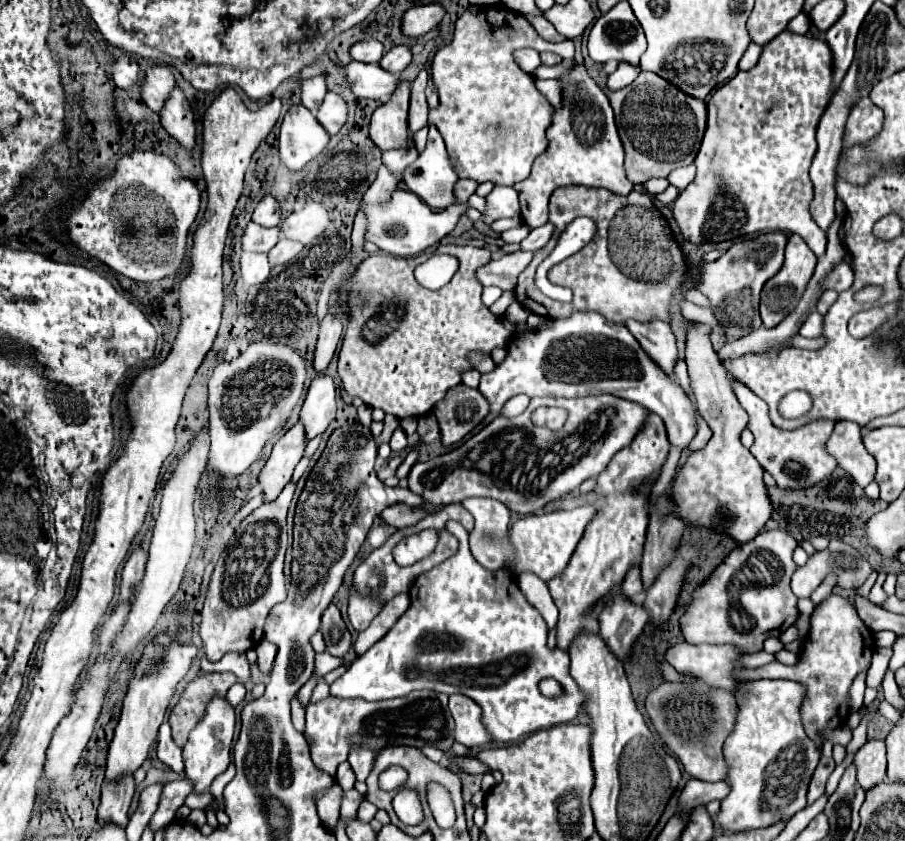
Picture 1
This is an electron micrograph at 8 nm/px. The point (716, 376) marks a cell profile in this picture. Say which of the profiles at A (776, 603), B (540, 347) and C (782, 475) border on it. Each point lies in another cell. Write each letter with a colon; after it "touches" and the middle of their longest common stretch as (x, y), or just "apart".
A: touches (751, 539)
B: touches (695, 407)
C: touches (739, 401)

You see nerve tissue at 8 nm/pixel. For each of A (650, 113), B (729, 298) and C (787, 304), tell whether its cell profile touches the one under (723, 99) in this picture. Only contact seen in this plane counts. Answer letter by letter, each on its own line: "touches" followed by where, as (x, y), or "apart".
A: touches (703, 133)
B: touches (766, 231)
C: touches (806, 243)

